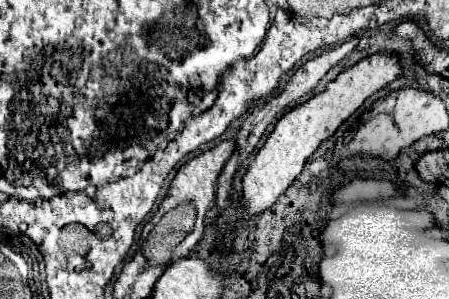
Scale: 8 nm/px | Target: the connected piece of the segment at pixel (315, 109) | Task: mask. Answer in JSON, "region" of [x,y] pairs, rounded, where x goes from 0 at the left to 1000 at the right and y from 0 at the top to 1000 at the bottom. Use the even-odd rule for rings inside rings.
{"region":[[[831,181],[808,194],[800,214],[759,241],[733,288],[702,314],[679,348],[644,368],[599,448],[590,488],[572,508],[568,535],[559,542],[550,582],[541,589],[541,682],[550,696],[550,722],[563,729],[577,709],[595,702],[639,622],[670,582],[684,528],[710,495],[719,468],[746,448],[746,435],[840,301],[862,288],[889,247],[889,214],[875,181]]]}

